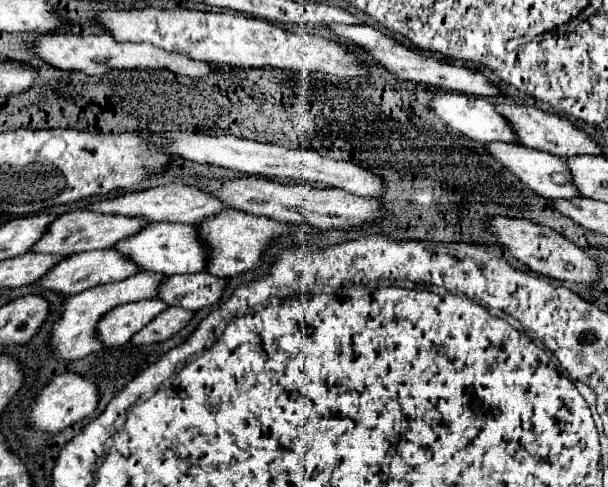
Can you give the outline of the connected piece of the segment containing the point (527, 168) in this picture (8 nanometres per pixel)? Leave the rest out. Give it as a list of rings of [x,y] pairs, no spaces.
[[[491,141],[491,143],[485,145],[485,149],[489,151],[489,155],[493,159],[497,159],[505,169],[509,169],[515,177],[519,177],[523,181],[523,185],[527,185],[537,195],[547,197],[547,199],[577,197],[577,191],[573,191],[569,171],[565,171],[565,165],[561,163],[561,157],[555,157],[551,153],[543,153],[543,151],[537,151],[537,149],[531,149],[531,147],[523,147],[519,143],[503,143],[503,141],[501,143]]]

